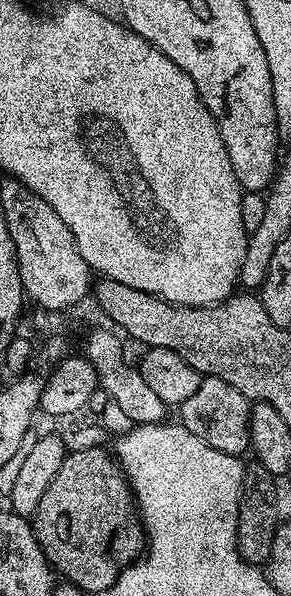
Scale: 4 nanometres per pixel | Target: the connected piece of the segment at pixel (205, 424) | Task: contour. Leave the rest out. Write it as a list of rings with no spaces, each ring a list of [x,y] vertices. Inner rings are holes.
[[[204,377],[198,391],[194,391],[190,399],[186,399],[178,406],[178,413],[179,424],[189,429],[202,443],[214,447],[216,453],[225,453],[236,459],[241,456],[239,453],[249,452],[252,444],[250,439],[252,405],[248,398],[242,395],[242,391],[230,387],[230,383],[222,383],[222,379]]]

